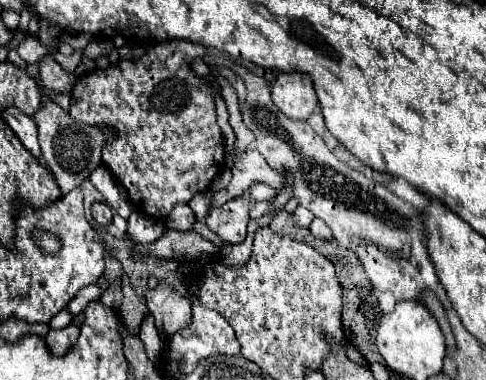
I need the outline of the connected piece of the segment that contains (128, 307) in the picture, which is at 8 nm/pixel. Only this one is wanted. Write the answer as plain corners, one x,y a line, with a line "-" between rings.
123,272
122,276
123,299
120,309
127,328
133,334
139,334
140,326
148,314
146,301
133,291
128,275

